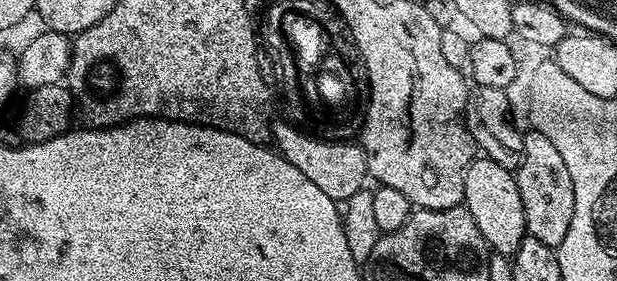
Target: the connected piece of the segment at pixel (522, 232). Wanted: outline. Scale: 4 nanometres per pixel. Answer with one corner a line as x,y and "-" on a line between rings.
475,158
464,178
464,207
472,214
472,218
476,218
476,226
480,226
480,234
487,245
495,253
513,257
520,242
527,237
524,202
520,202
517,175
504,170
500,162

